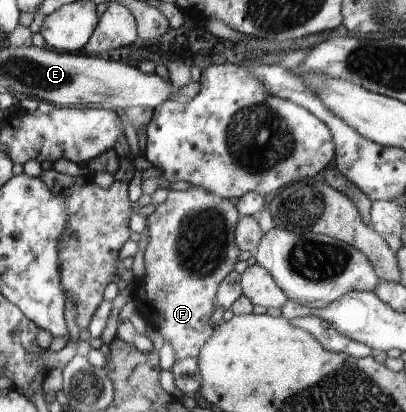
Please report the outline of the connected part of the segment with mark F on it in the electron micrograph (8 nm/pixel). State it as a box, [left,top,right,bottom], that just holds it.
[126,185,242,362]

